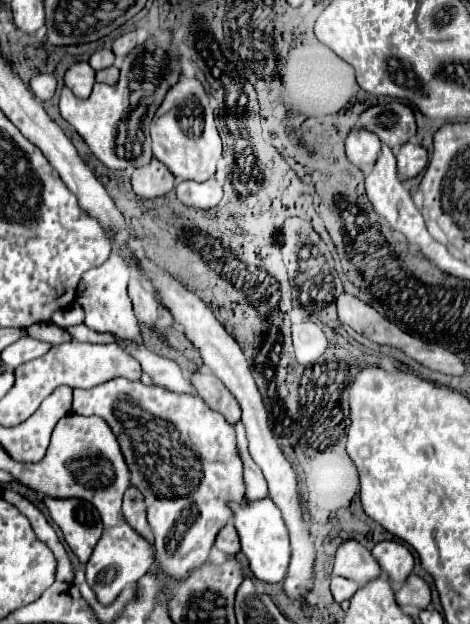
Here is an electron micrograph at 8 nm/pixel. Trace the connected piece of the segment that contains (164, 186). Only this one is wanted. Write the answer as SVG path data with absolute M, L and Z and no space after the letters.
M153 158L151 164L137 168L133 172L131 184L141 198L159 198L169 194L175 188L175 178L173 174L169 174L169 170L161 162Z

